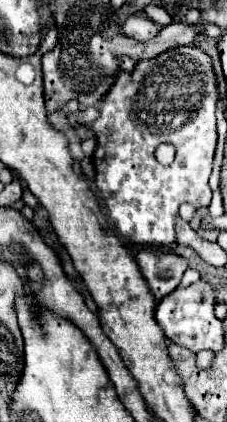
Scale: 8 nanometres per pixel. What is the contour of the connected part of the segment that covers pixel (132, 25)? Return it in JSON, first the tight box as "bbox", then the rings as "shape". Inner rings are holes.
{"bbox":[121,17,159,41],"shape":[[[129,17],[121,29],[125,35],[129,35],[137,41],[149,41],[159,33],[159,25],[155,25],[151,19],[143,19],[143,17]]]}

